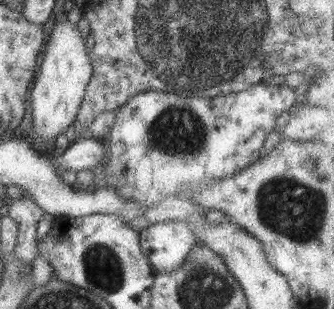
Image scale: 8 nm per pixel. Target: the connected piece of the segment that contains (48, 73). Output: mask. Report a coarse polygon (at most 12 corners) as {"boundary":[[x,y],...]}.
{"boundary":[[68,20],[53,24],[30,91],[32,136],[52,150],[92,64]]}

